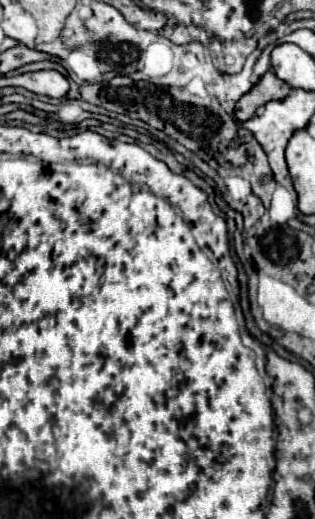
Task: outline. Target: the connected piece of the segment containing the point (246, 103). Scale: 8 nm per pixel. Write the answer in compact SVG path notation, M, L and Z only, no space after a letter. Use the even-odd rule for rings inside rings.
M266 71L260 77L260 81L236 103L236 119L248 121L250 117L254 117L258 107L266 105L266 101L280 101L288 93L290 93L290 87L284 81L280 81L272 71Z

